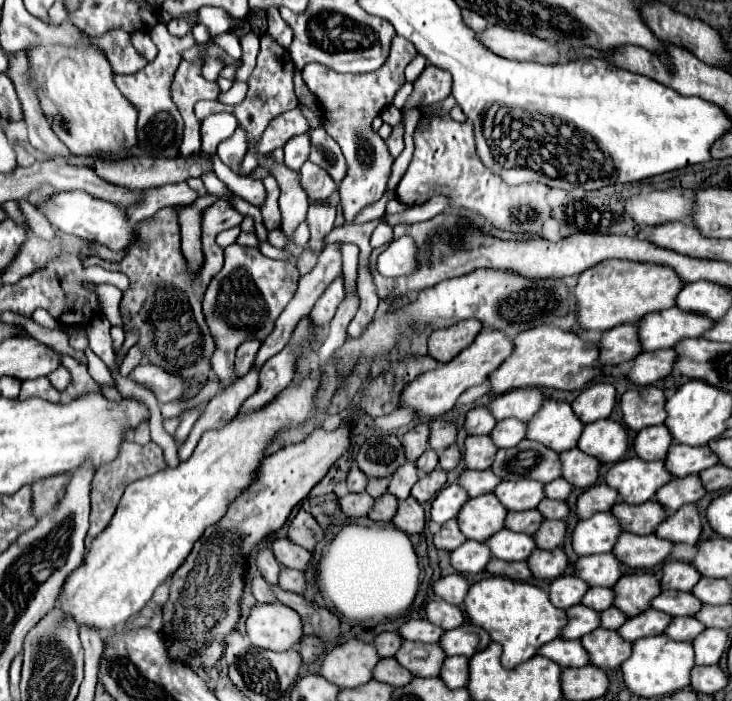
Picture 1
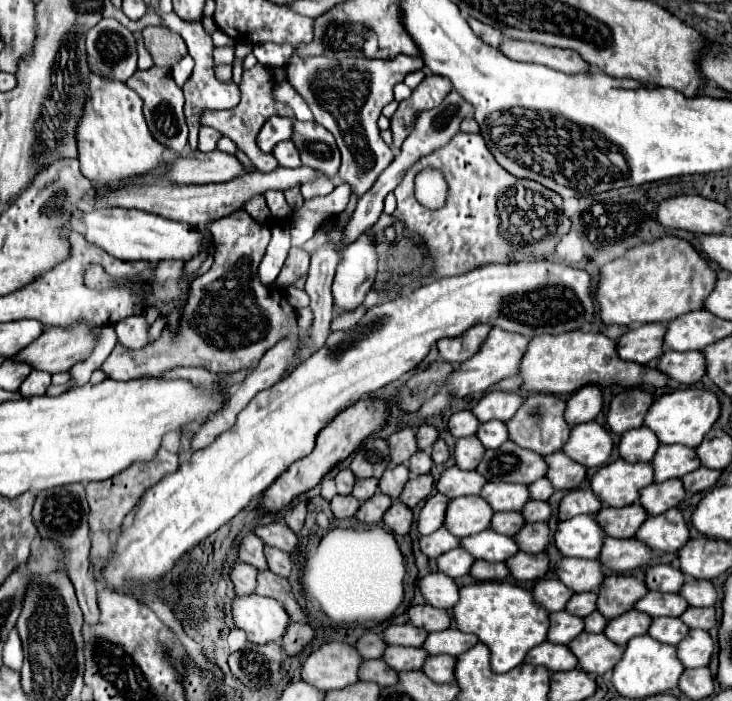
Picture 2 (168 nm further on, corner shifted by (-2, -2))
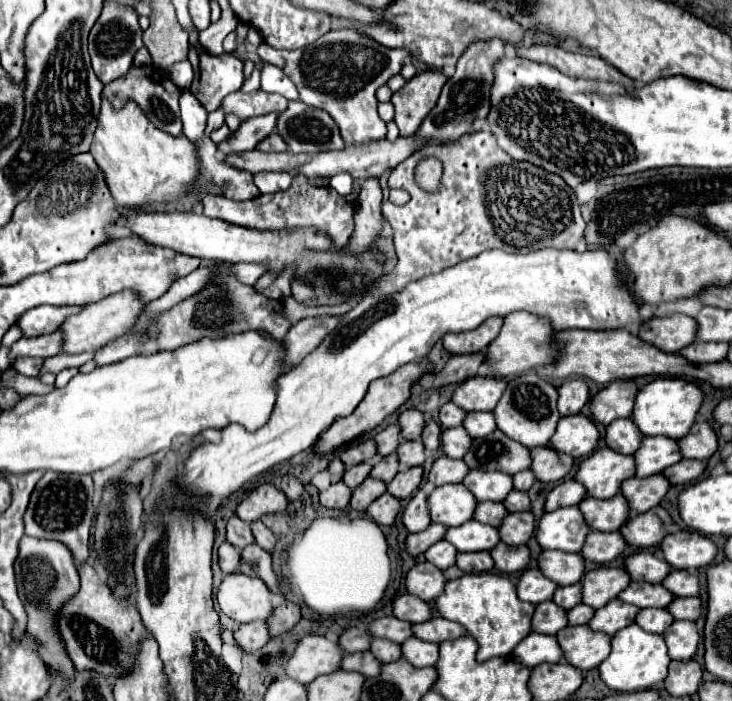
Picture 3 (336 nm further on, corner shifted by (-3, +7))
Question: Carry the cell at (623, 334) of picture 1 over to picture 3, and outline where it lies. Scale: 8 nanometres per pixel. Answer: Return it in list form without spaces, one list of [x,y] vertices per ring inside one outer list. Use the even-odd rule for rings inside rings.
[[[674,313],[668,317],[654,317],[642,323],[638,337],[666,353],[676,353],[696,341],[696,329],[698,323],[692,317]]]

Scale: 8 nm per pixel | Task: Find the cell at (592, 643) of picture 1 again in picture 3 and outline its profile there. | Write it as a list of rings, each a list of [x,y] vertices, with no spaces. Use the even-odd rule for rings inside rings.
[[[586,625],[564,627],[556,633],[556,639],[564,651],[564,659],[580,671],[596,669],[606,659],[606,653],[610,653],[610,637]]]

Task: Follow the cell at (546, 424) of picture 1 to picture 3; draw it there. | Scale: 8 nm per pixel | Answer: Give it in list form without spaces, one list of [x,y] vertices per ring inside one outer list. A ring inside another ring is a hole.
[[[522,373],[508,381],[496,409],[492,411],[496,427],[502,433],[506,433],[510,439],[522,443],[528,449],[538,445],[548,445],[550,437],[554,435],[556,423],[560,419],[560,413],[556,409],[556,399],[558,399],[556,387],[548,383],[546,377],[542,377],[540,373]]]

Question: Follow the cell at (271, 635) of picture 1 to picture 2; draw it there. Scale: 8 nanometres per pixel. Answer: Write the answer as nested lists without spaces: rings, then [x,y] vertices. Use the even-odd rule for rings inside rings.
[[[257,594],[237,596],[233,600],[233,616],[237,628],[245,630],[253,644],[281,642],[291,622],[277,600]]]

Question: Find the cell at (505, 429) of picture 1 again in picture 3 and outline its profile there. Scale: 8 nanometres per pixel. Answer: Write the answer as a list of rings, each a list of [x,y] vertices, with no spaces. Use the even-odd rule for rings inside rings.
[[[476,411],[466,413],[462,425],[470,437],[484,437],[486,433],[492,433],[496,429],[492,413],[476,413]]]

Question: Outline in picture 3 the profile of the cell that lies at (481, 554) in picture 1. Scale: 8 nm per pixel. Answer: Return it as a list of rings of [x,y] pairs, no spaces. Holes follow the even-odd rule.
[[[438,541],[438,543],[434,543],[432,547],[428,547],[426,551],[424,551],[424,557],[426,557],[426,561],[430,561],[432,565],[436,565],[438,569],[448,569],[448,567],[452,567],[454,563],[456,563],[456,549],[454,549],[454,545],[450,545],[448,541]]]

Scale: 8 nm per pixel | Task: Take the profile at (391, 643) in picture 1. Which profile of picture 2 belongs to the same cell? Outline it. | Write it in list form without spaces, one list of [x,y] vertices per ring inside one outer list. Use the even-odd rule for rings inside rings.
[[[367,632],[357,642],[357,650],[363,654],[365,660],[369,660],[369,658],[381,658],[383,652],[385,652],[385,648],[387,648],[385,640],[381,636],[377,636],[375,632]]]

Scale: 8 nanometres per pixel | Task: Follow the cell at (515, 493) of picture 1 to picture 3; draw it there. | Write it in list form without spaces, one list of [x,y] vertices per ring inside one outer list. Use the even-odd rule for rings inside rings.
[[[470,469],[462,485],[472,491],[476,501],[504,501],[506,493],[512,491],[512,477],[506,473]]]

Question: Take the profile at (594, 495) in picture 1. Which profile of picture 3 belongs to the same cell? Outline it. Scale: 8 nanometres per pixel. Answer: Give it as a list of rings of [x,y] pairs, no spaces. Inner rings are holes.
[[[566,479],[566,481],[558,483],[546,495],[544,511],[554,511],[554,509],[560,509],[560,507],[578,505],[584,497],[586,497],[586,489],[582,489],[582,485],[578,485],[574,479]]]

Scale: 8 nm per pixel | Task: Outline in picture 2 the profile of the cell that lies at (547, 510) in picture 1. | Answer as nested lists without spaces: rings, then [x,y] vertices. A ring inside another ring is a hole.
[[[531,500],[531,502],[525,504],[525,508],[521,510],[521,514],[525,516],[525,520],[529,524],[533,524],[533,522],[547,522],[551,518],[551,506],[549,506],[549,502]]]

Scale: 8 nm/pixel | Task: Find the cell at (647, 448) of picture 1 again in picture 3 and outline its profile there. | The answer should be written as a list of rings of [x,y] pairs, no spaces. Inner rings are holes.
[[[630,419],[612,421],[604,433],[606,445],[612,451],[624,453],[624,455],[632,455],[638,449],[640,439],[642,439],[642,433],[638,433],[638,429],[634,429],[634,423]]]

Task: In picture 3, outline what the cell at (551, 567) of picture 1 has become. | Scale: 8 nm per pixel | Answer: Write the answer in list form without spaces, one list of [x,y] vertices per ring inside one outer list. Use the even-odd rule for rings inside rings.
[[[498,543],[488,553],[494,559],[494,567],[500,573],[516,573],[516,571],[522,571],[522,569],[526,569],[526,565],[530,561],[530,551],[528,551],[526,545],[510,547],[510,545]]]

